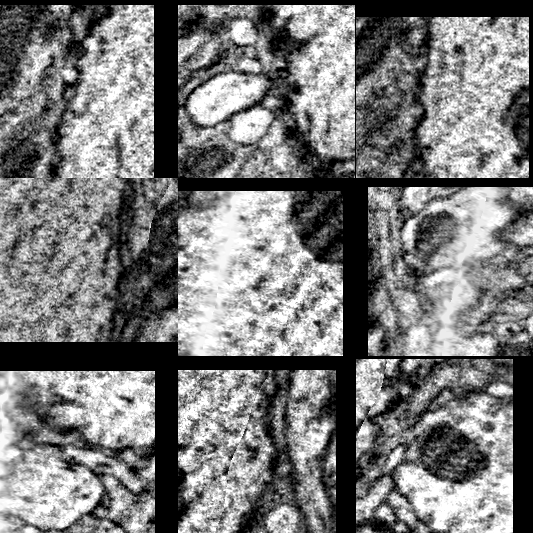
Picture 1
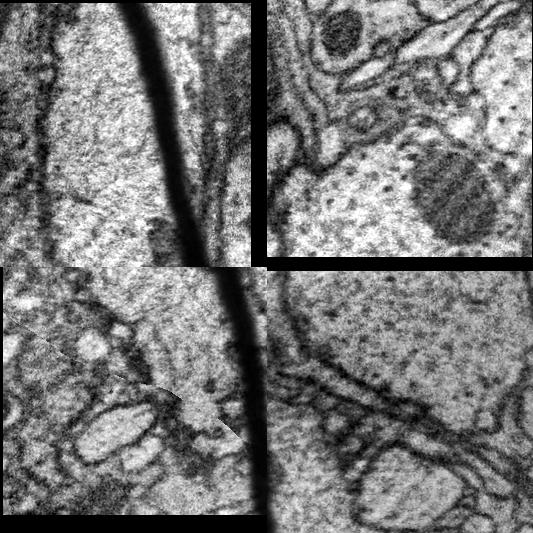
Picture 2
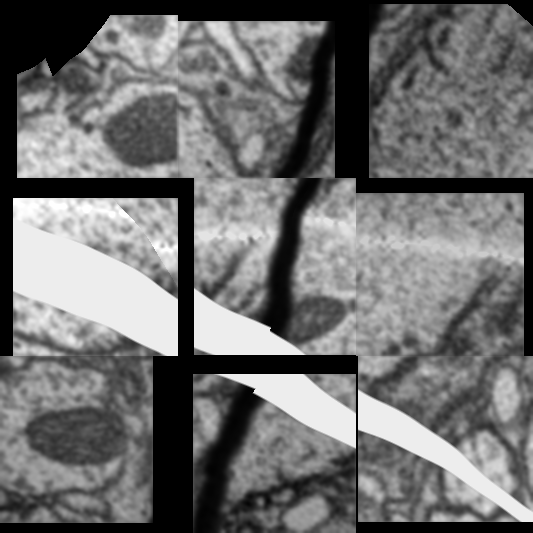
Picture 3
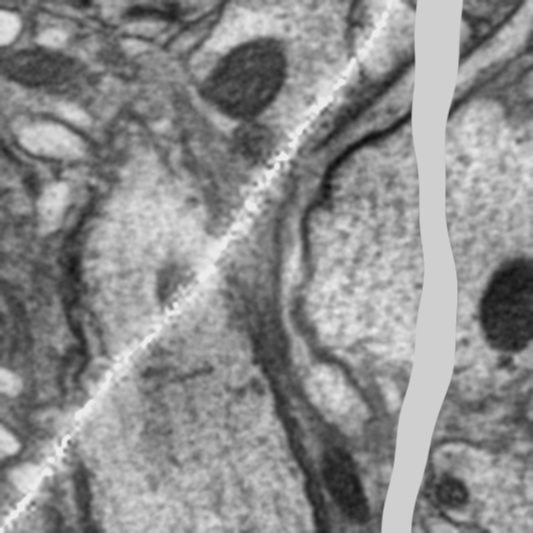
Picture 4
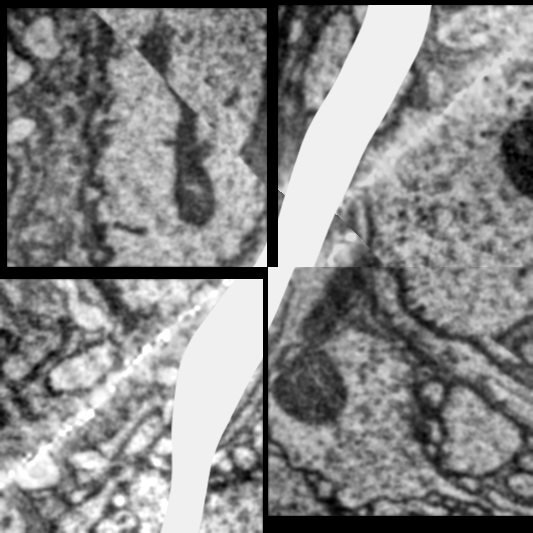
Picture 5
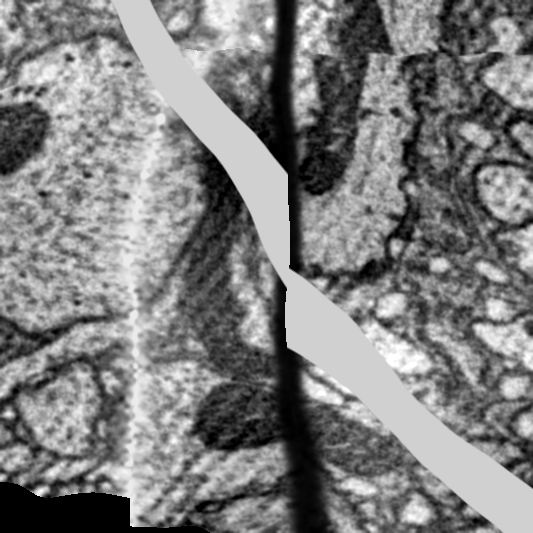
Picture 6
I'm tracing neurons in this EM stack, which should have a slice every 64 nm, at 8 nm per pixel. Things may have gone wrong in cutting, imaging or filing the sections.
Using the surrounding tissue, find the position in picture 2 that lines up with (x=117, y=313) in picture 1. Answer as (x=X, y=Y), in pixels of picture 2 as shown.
(x=209, y=130)

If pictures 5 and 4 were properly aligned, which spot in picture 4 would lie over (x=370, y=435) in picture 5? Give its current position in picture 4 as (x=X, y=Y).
(x=304, y=26)

